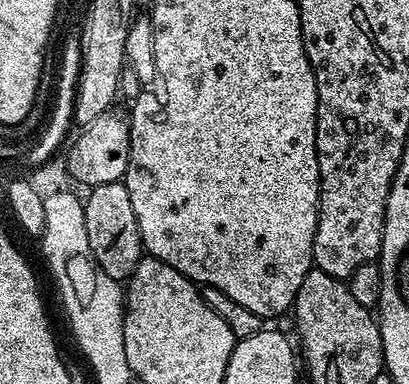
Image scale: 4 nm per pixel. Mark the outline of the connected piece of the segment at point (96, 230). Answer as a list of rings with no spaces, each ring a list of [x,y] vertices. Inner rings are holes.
[[[123,182],[103,183],[91,188],[84,199],[86,213],[86,237],[90,237],[90,249],[100,268],[111,279],[127,281],[142,258],[142,244],[138,217],[134,217],[134,205],[130,205],[130,193]]]

